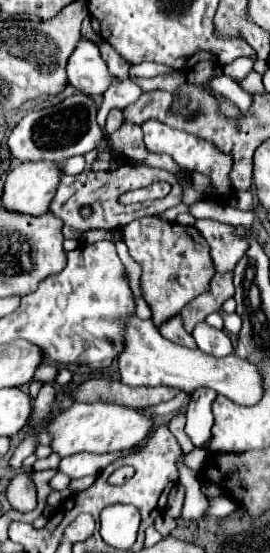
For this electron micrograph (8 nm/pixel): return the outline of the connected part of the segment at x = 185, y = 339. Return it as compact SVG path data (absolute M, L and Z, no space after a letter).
M175 316L175 320L163 324L163 328L159 328L159 332L169 342L175 342L175 344L181 344L181 346L187 346L187 348L195 348L195 340L193 340L191 334L185 332L183 322L179 322L179 316Z

